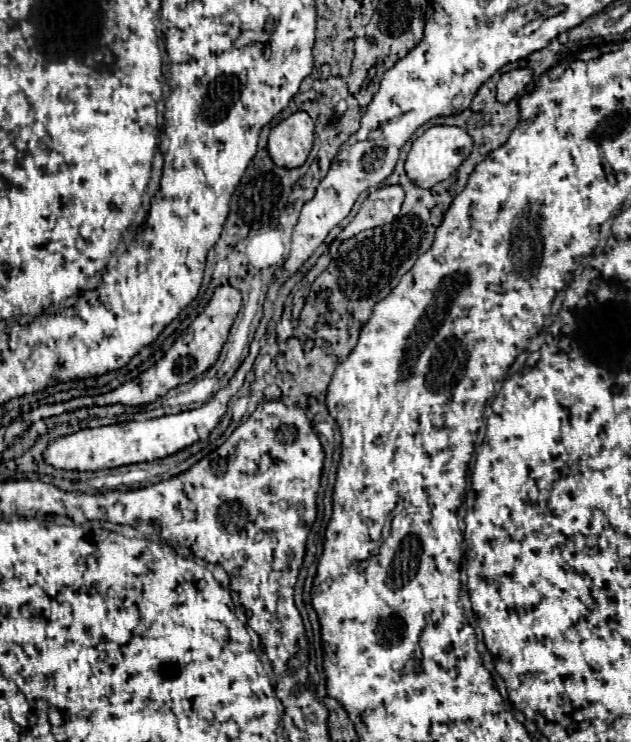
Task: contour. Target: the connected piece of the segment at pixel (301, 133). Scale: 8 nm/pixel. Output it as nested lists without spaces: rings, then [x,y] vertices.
[[[297,111],[283,119],[269,135],[269,155],[277,167],[295,169],[301,167],[313,145],[315,123],[305,111]]]

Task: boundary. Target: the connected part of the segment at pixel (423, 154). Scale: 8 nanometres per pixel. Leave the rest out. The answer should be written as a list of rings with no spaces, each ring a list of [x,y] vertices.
[[[433,125],[419,139],[413,141],[413,147],[405,161],[405,171],[413,179],[413,183],[429,189],[451,177],[459,169],[459,165],[467,159],[471,149],[473,149],[473,139],[465,129],[451,125]]]

